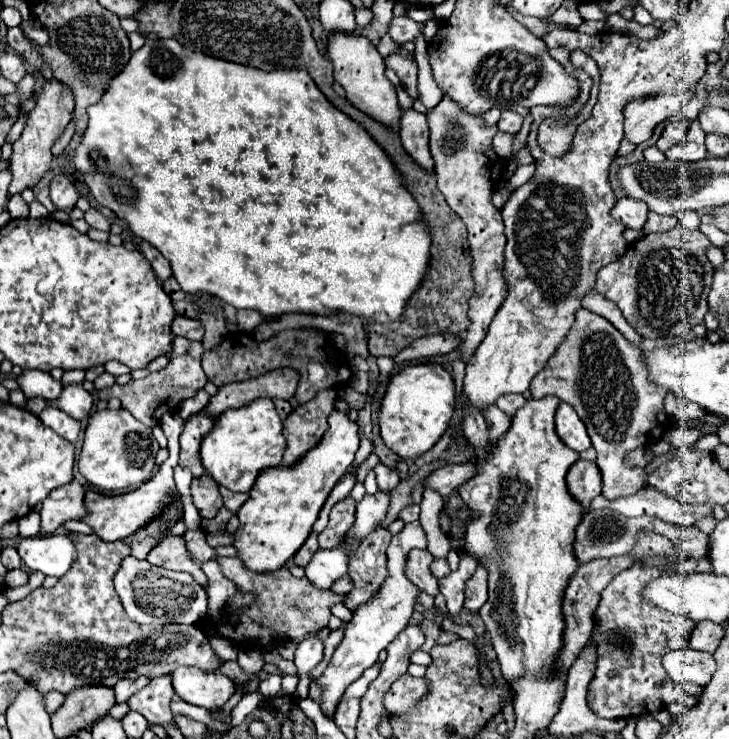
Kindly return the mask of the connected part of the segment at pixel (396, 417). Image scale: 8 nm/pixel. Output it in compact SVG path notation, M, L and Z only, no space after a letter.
M409 364L391 376L379 404L381 438L389 450L401 458L419 458L441 438L453 416L455 386L451 374L441 364Z

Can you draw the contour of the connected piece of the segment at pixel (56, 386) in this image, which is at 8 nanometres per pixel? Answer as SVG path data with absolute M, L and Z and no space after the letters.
M25 370L19 378L17 378L23 394L27 398L43 398L47 402L57 400L57 396L61 394L63 386L61 382L53 380L49 372L41 372L41 370Z

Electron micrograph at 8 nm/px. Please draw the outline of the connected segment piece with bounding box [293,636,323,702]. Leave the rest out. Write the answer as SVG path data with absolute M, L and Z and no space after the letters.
M309 636L299 642L299 646L295 650L295 666L299 670L299 684L293 694L297 702L307 698L309 684L311 684L309 672L321 662L321 658L323 658L323 642L317 636Z

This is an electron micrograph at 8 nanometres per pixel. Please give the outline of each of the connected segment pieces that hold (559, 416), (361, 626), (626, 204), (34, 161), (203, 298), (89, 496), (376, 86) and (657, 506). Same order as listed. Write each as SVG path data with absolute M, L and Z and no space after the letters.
M561 402L555 414L555 424L557 424L557 434L563 440L563 444L567 444L571 450L575 452L583 452L587 448L591 448L591 438L585 430L585 424L581 422L581 418L577 416L577 412Z
M405 524L405 528L393 536L389 550L387 550L387 558L391 558L389 566L389 578L385 580L385 584L379 588L379 592L371 598L371 602L359 606L353 612L351 622L345 626L343 630L343 640L337 646L335 654L331 656L329 666L325 668L325 672L317 678L317 684L321 688L321 712L327 718L333 718L333 712L345 692L345 688L355 682L357 678L361 678L361 674L373 666L379 660L379 652L387 648L389 642L393 642L397 638L397 634L407 626L411 614L413 614L413 606L415 606L415 598L419 594L419 588L407 580L405 576L405 560L409 550L413 548L427 548L427 538L425 538L425 530L421 528L421 524Z
M621 198L615 208L611 210L611 216L615 220L621 220L627 228L633 228L633 230L641 230L645 220L647 220L647 212L649 208L645 206L645 202L641 200L633 200L633 198Z
M47 80L41 94L35 100L35 108L27 114L27 122L25 122L21 138L13 144L13 156L11 156L13 180L9 184L11 196L23 192L25 188L33 188L41 180L41 176L49 170L49 164L53 158L51 146L55 144L55 140L59 140L59 136L63 134L63 130L71 122L71 114L73 114L71 88L59 80Z
M175 278L165 280L163 290L171 296L173 306L175 306L179 316L195 318L205 326L203 346L205 346L207 352L209 352L209 348L217 346L225 338L225 334L227 334L227 330L225 330L225 312L223 312L223 304L221 304L219 298L209 296L209 294L183 292Z
M167 412L161 418L161 430L169 440L169 458L159 466L159 472L147 480L143 486L139 486L137 490L129 492L129 494L119 494L119 496L105 496L99 492L87 492L85 494L85 506L89 510L89 514L83 518L85 524L89 524L93 528L93 532L105 540L105 542L117 542L117 540L125 540L127 536L131 536L133 532L145 528L147 524L151 524L153 520L161 518L165 514L165 510L171 504L179 504L177 492L175 492L175 482L173 482L173 470L179 462L179 436L185 428L185 420L181 420L181 416L177 416L177 412Z
M337 34L329 40L329 58L335 68L335 82L343 86L347 92L347 100L379 124L385 124L393 132L399 132L399 118L401 108L397 104L397 92L393 84L385 78L385 62L383 56L377 52L373 44L369 44L367 38L355 36L355 34Z
M651 486L641 488L633 496L622 497L616 500L607 500L603 496L597 496L591 506L597 508L611 508L615 512L627 517L657 516L667 522L677 522L683 526L693 526L701 518L707 518L713 514L713 508L709 504L693 504L693 506L683 506L675 498L667 498L665 494L657 492Z

